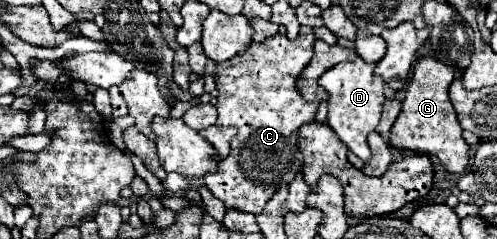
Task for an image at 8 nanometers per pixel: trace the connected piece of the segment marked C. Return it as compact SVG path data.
M301 25L297 39L287 39L285 29L265 39L263 43L251 41L243 55L233 57L217 65L217 125L235 127L237 135L231 141L231 153L219 161L217 171L213 175L205 175L205 187L225 203L227 209L239 209L245 213L261 213L265 203L277 193L281 185L289 185L301 171L303 171L303 153L299 151L299 127L313 121L319 101L303 99L301 91L297 89L297 79L309 65L313 57L313 43L315 33L311 27Z

